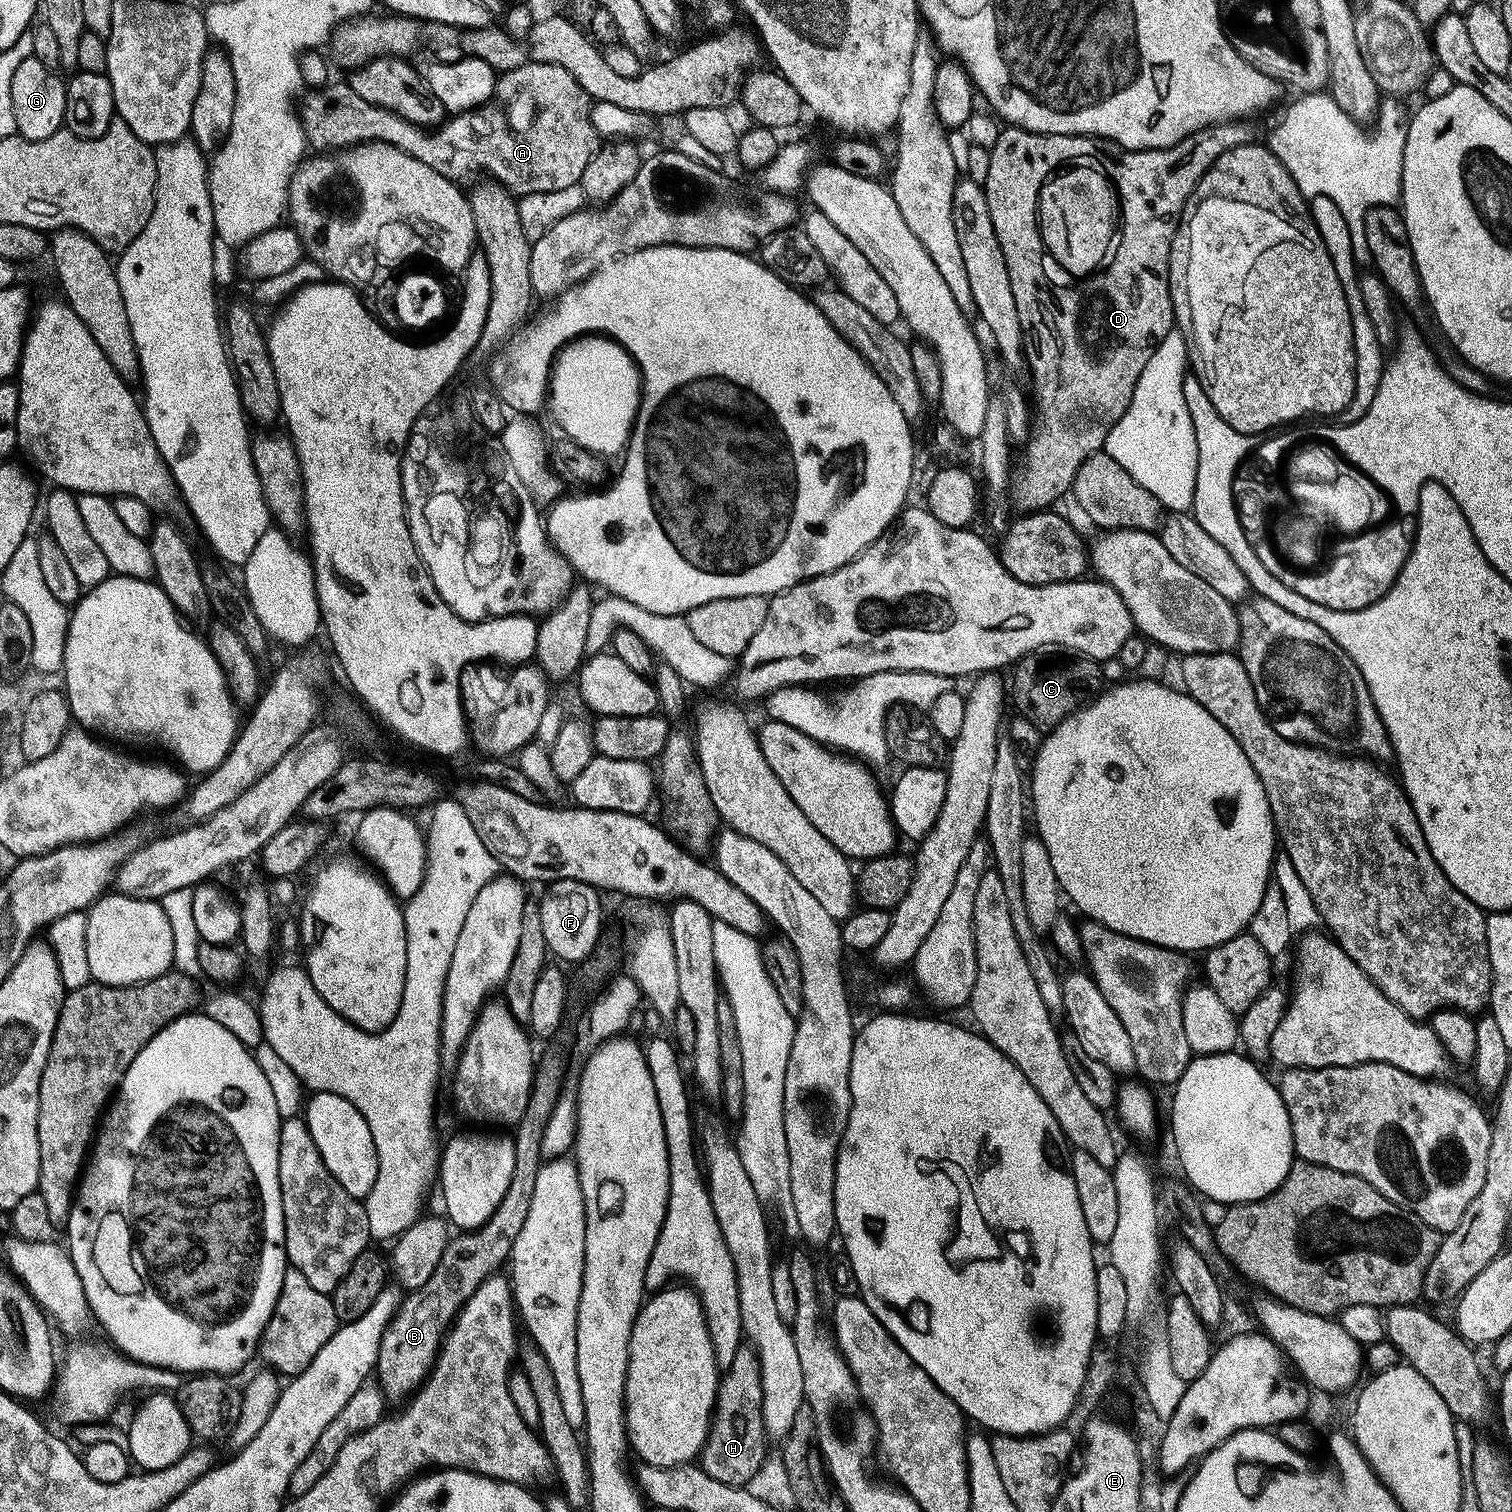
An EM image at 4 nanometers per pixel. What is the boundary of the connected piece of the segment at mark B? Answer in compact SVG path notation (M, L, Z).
M514 1176L506 1190L506 1198L498 1202L498 1210L480 1228L461 1231L448 1241L446 1250L442 1250L442 1259L438 1262L430 1282L426 1286L411 1289L401 1299L399 1308L386 1326L380 1339L380 1349L374 1369L375 1379L383 1399L404 1402L423 1384L432 1371L432 1363L440 1353L440 1343L452 1326L452 1321L460 1312L461 1306L482 1286L488 1276L497 1271L500 1263L507 1261L512 1247L522 1231L522 1222L526 1222L526 1213L530 1210L530 1194L534 1192L534 1178Z

